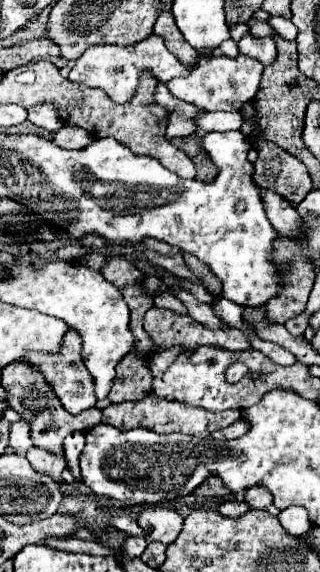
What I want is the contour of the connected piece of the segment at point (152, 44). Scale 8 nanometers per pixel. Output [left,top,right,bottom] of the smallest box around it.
[69,36,191,102]

